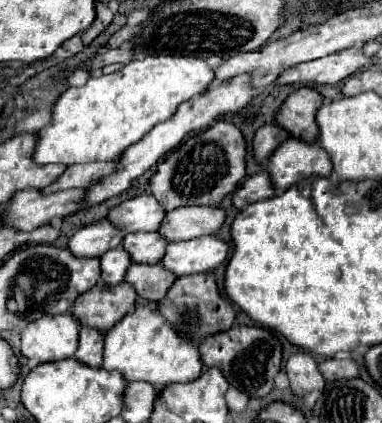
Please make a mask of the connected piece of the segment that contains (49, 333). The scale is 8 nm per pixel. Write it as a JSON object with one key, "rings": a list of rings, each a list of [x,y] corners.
{"rings":[[[71,313],[43,315],[29,323],[21,333],[21,353],[41,363],[73,357],[77,351],[81,325]]]}

